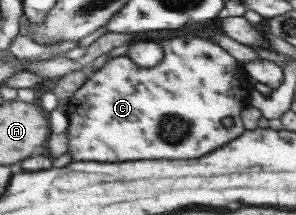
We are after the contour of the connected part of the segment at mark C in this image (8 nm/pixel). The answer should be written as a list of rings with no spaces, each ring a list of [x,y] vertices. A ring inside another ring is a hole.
[[[173,37],[165,39],[160,43],[163,50],[163,57],[155,67],[139,67],[135,65],[126,55],[115,56],[107,60],[101,68],[94,71],[91,77],[87,78],[83,85],[77,89],[68,99],[66,114],[68,116],[68,127],[61,137],[65,142],[65,151],[69,152],[73,161],[99,161],[99,163],[117,163],[117,161],[133,161],[133,159],[195,159],[201,157],[223,143],[235,139],[237,135],[244,132],[243,124],[240,120],[240,111],[249,103],[249,91],[253,90],[248,86],[248,75],[238,61],[229,55],[227,51],[221,49],[216,43],[199,37]],[[223,117],[229,117],[233,125],[225,129],[221,124]]]

